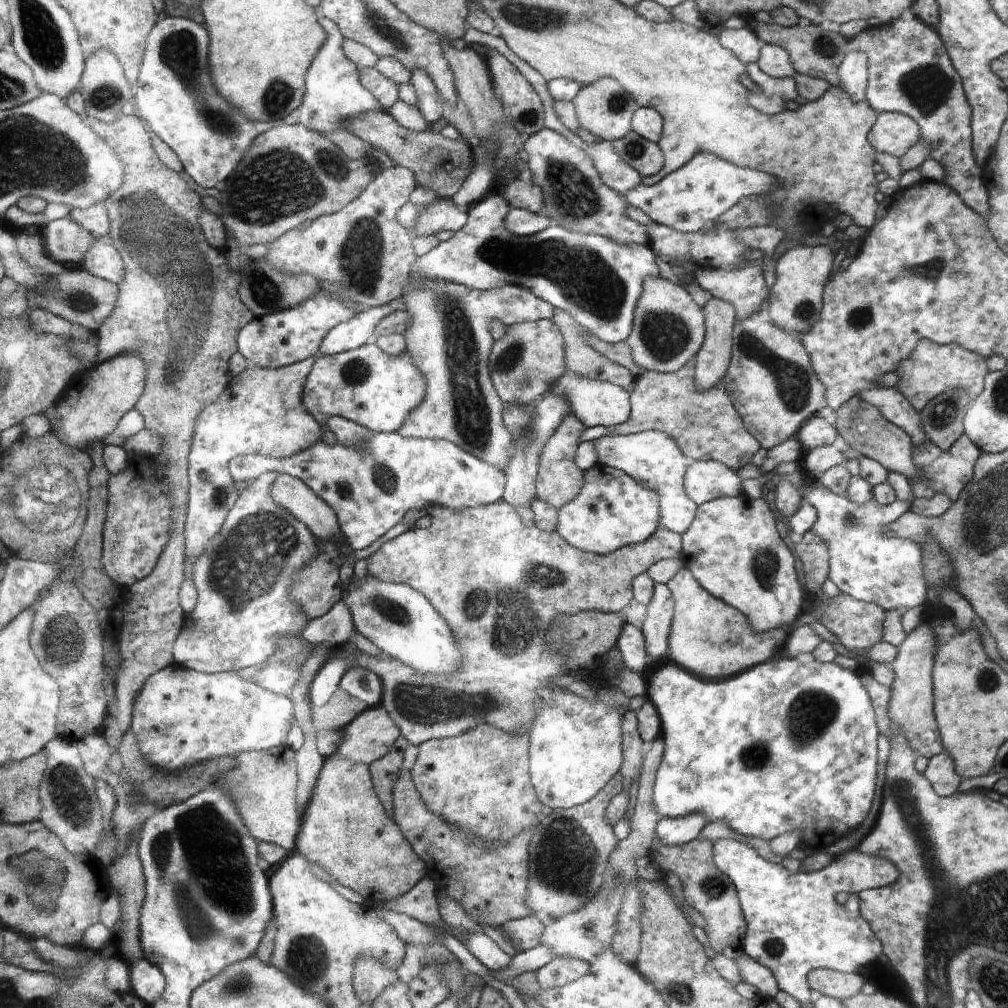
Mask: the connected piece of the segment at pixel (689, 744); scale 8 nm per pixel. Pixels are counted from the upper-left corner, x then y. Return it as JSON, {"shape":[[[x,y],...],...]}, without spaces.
{"shape":[[[784,657],[753,666],[744,674],[732,678],[708,680],[694,676],[690,671],[674,662],[662,663],[644,677],[647,682],[646,698],[650,699],[661,715],[662,737],[665,749],[654,783],[654,803],[662,817],[684,817],[690,813],[707,814],[709,822],[724,820],[737,834],[772,840],[781,834],[800,833],[801,844],[808,848],[825,850],[838,838],[844,838],[864,822],[876,800],[876,740],[878,740],[877,718],[868,698],[868,689],[856,672],[832,662],[821,663],[814,657]]]}

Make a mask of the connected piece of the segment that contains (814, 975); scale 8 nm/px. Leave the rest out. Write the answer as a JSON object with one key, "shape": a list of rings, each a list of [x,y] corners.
{"shape":[[[814,969],[808,979],[809,988],[815,995],[834,997],[841,1002],[856,996],[864,986],[864,980],[858,973],[843,973],[834,969]]]}

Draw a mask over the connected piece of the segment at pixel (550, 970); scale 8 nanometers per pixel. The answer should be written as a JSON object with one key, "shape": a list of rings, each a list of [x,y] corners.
{"shape":[[[554,957],[539,968],[536,980],[542,988],[552,989],[563,987],[565,984],[578,980],[589,972],[589,964],[586,961],[572,957]]]}

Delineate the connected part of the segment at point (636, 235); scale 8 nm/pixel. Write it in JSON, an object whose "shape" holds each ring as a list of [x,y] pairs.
{"shape":[[[543,127],[528,137],[524,152],[528,154],[526,174],[531,182],[541,187],[543,210],[552,222],[566,226],[568,230],[597,234],[616,242],[648,244],[648,230],[624,216],[625,198],[606,184],[590,155],[582,147],[570,142],[558,131]]]}

